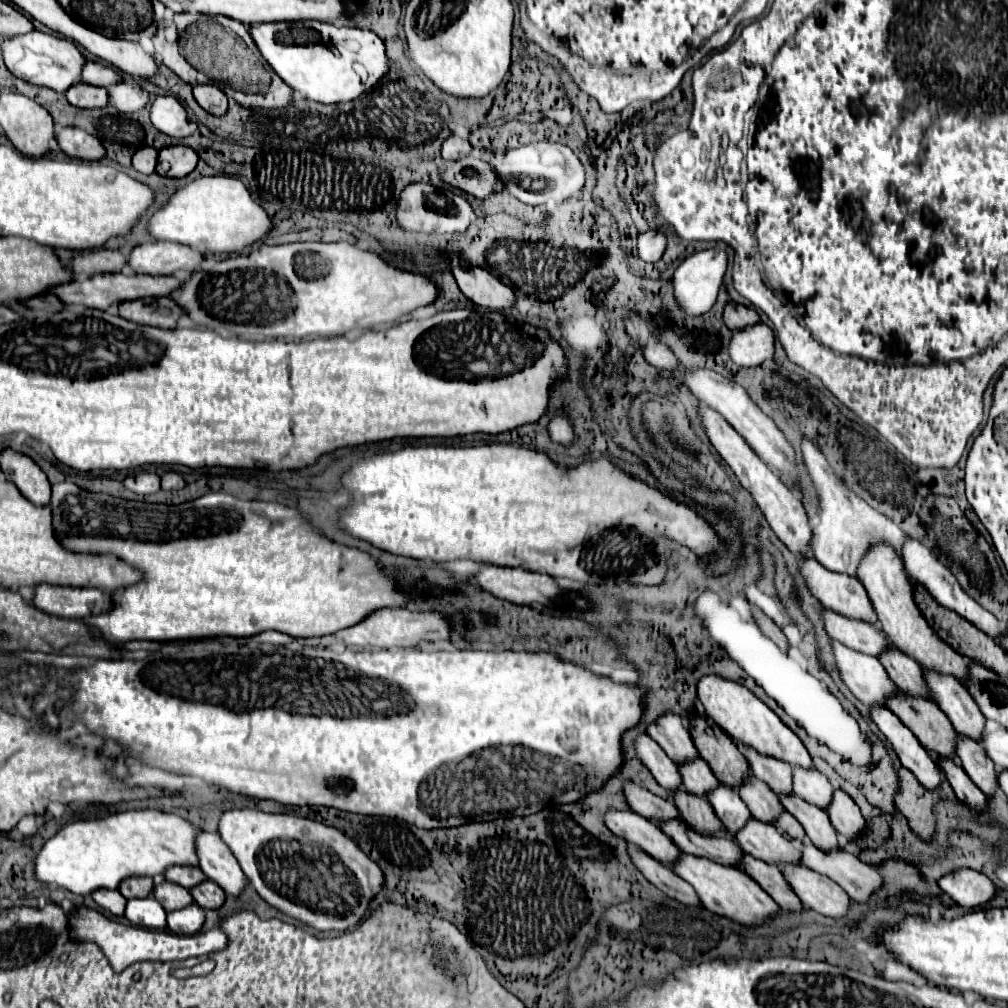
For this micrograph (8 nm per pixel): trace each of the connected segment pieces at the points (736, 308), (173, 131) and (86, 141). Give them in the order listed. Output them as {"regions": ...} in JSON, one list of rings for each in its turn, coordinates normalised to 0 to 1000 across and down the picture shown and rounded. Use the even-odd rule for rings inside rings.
{"regions":[[[[722,300],[720,302],[720,306],[718,306],[718,321],[724,327],[736,327],[736,325],[746,323],[750,319],[754,319],[750,308],[740,306],[736,302],[730,302],[730,300]]],[[[155,95],[149,103],[149,119],[159,131],[173,137],[183,137],[196,129],[194,123],[187,121],[183,105],[173,95]]],[[[73,125],[58,127],[56,141],[71,157],[81,157],[81,159],[103,157],[103,145],[99,143],[99,139],[95,135],[89,135],[81,127],[73,127]]]]}

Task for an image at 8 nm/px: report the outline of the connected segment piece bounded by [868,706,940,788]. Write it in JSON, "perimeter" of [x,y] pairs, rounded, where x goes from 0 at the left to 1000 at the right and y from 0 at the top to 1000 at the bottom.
{"perimeter":[[[861,700],[861,704],[863,704],[863,714],[885,738],[893,758],[903,762],[913,774],[913,778],[917,778],[917,782],[929,782],[933,778],[931,770],[933,764],[927,752],[921,748],[921,744],[909,734],[909,730],[905,730],[905,724],[901,724],[891,714],[891,710],[877,700]]]}

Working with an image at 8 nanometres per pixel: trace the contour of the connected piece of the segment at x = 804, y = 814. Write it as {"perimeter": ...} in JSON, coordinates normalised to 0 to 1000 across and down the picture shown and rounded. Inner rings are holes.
{"perimeter":[[[774,788],[774,796],[776,800],[796,817],[800,829],[806,833],[806,837],[810,837],[812,841],[817,843],[829,843],[831,841],[831,833],[829,833],[829,823],[825,821],[821,808],[817,804],[813,804],[808,798],[802,798],[798,792],[794,792],[792,788]]]}

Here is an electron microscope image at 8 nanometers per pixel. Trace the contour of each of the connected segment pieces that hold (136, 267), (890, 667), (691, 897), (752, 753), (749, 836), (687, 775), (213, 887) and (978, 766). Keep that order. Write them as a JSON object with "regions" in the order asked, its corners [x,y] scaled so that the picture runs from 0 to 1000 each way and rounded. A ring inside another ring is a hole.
{"regions":[[[[149,240],[135,244],[127,256],[127,264],[135,272],[173,272],[175,268],[190,270],[200,252],[175,240]]],[[[885,637],[877,641],[871,655],[893,685],[905,690],[917,690],[917,687],[913,687],[913,661],[909,659],[909,655],[891,645]]],[[[625,841],[625,851],[627,851],[627,857],[631,861],[635,861],[637,869],[647,875],[653,883],[657,883],[661,889],[677,895],[677,897],[683,897],[683,899],[692,899],[694,893],[688,885],[688,881],[679,875],[677,871],[673,871],[661,857],[657,857],[655,853],[643,849],[641,845],[633,843],[633,841]]],[[[738,742],[738,750],[744,758],[746,768],[760,776],[770,788],[786,786],[786,760],[778,754],[770,754],[762,748],[754,748],[748,742]]],[[[744,812],[728,827],[728,835],[748,851],[770,859],[776,855],[792,857],[792,851],[794,851],[794,843],[784,833],[780,833],[776,825],[750,812]]],[[[696,752],[679,754],[679,756],[673,756],[671,760],[677,770],[679,784],[683,784],[687,788],[698,790],[698,786],[702,786],[702,782],[706,782],[706,778],[712,778],[710,770],[706,768],[706,764],[702,762],[702,758]]],[[[202,873],[196,879],[188,881],[188,887],[190,887],[190,891],[192,891],[192,895],[196,899],[210,901],[210,903],[218,901],[222,897],[222,891],[224,891],[222,883],[214,875],[210,875],[210,873]]],[[[948,728],[948,752],[950,758],[956,762],[956,766],[962,770],[962,774],[976,786],[986,788],[988,786],[988,764],[984,754],[980,754],[976,742],[972,738],[956,728]]]]}

